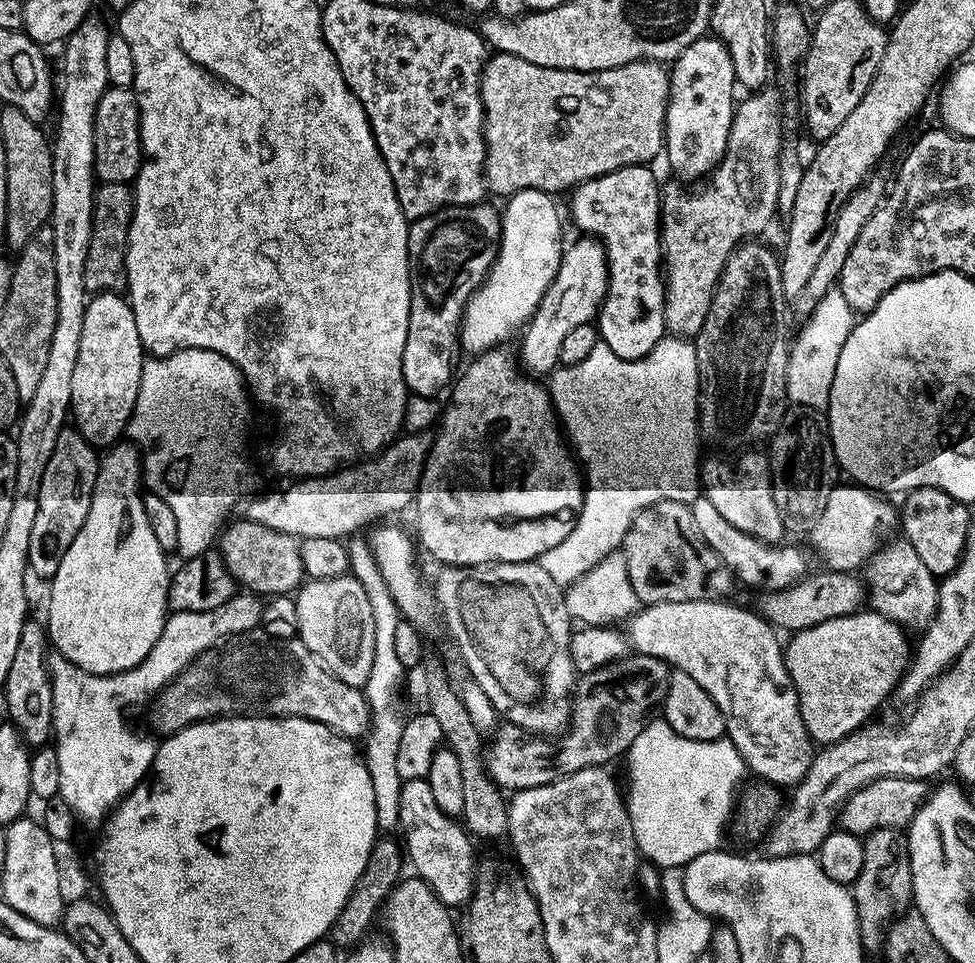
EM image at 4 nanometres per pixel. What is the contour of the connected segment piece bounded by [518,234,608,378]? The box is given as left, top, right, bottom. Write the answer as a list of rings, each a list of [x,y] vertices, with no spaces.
[[[587,234],[581,235],[579,238],[581,240],[576,240],[573,244],[571,241],[565,247],[564,257],[558,266],[558,274],[554,278],[554,282],[546,290],[538,310],[533,314],[532,319],[528,321],[522,332],[524,338],[520,342],[518,360],[536,378],[547,377],[556,371],[560,364],[559,350],[562,342],[565,341],[565,337],[569,336],[569,333],[573,332],[573,329],[577,329],[578,326],[591,324],[599,317],[600,307],[604,304],[604,296],[608,293],[608,254],[604,250],[603,243]]]

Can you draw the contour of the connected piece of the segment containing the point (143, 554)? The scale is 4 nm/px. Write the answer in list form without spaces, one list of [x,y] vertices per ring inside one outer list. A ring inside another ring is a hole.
[[[117,442],[111,445],[103,453],[100,462],[98,478],[94,482],[94,494],[90,502],[90,514],[86,514],[86,522],[82,522],[82,530],[78,530],[78,538],[74,538],[74,542],[70,542],[70,550],[66,550],[66,555],[62,557],[62,566],[58,566],[58,570],[50,578],[52,593],[48,596],[46,627],[51,647],[70,662],[82,666],[82,670],[93,672],[99,676],[112,676],[115,672],[125,672],[138,666],[138,662],[142,662],[142,658],[146,658],[146,654],[150,654],[150,650],[154,650],[154,642],[158,642],[158,634],[162,634],[164,621],[170,615],[168,606],[169,557],[162,550],[162,546],[158,546],[158,538],[154,538],[154,530],[150,530],[150,518],[146,518],[144,496],[142,491],[140,492],[140,484],[142,488],[142,457],[136,445],[131,442]]]

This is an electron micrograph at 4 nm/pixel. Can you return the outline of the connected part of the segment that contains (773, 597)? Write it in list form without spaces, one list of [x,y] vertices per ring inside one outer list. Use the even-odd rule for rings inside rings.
[[[813,571],[811,574],[777,592],[764,592],[761,595],[759,615],[773,628],[795,634],[810,626],[818,626],[830,618],[842,618],[861,611],[866,604],[866,585],[856,572]]]

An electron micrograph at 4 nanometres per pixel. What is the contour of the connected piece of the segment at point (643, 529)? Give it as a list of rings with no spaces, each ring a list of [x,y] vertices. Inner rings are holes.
[[[663,500],[644,508],[634,518],[622,545],[629,570],[630,583],[641,605],[658,602],[694,602],[722,600],[731,597],[734,577],[698,534],[689,505]]]

